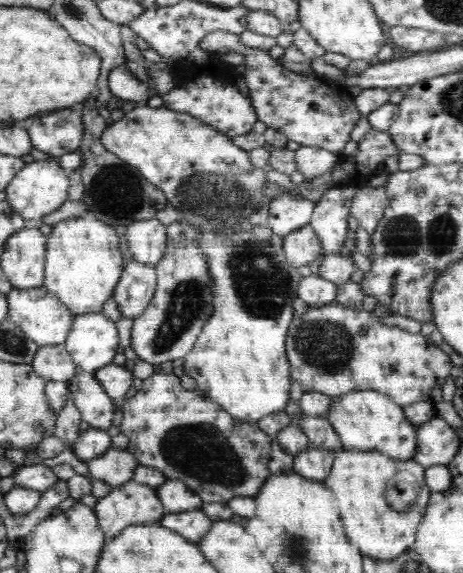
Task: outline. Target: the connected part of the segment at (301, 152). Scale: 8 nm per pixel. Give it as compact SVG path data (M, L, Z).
M300 146L294 151L296 170L301 171L308 179L326 173L340 161L340 154L324 148Z

